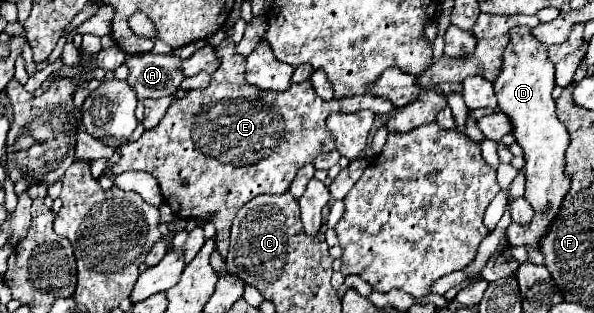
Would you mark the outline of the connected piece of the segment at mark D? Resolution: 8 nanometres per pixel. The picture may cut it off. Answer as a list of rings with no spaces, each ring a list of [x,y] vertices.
[[[519,26],[509,30],[511,44],[505,48],[501,74],[493,82],[495,96],[499,100],[499,110],[509,116],[513,126],[513,136],[517,144],[523,148],[525,158],[525,196],[533,206],[533,220],[527,226],[511,224],[507,228],[511,246],[539,246],[541,238],[547,234],[553,224],[557,210],[561,208],[563,198],[569,192],[571,178],[565,172],[565,150],[569,146],[569,134],[565,126],[559,122],[555,112],[555,100],[551,90],[555,88],[555,66],[547,60],[547,46],[535,42],[531,36],[531,28]]]

